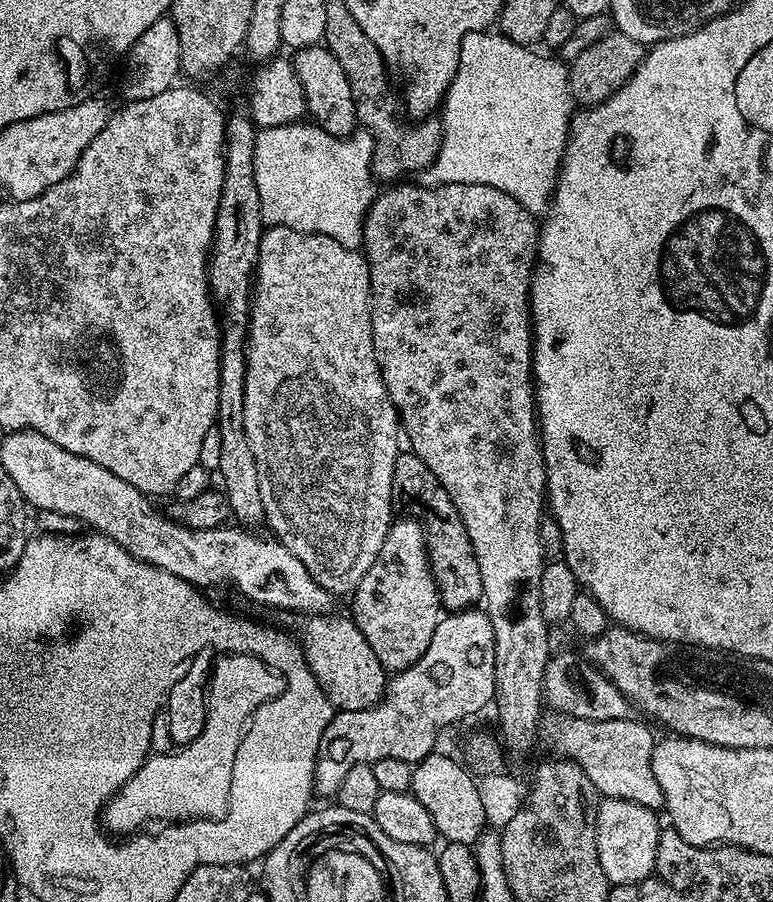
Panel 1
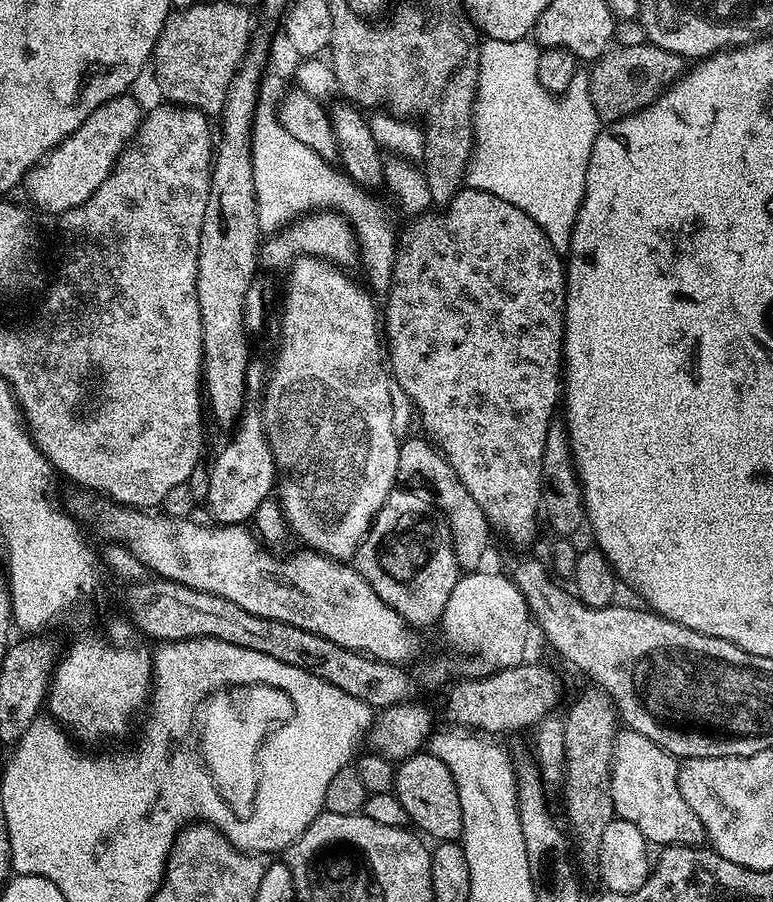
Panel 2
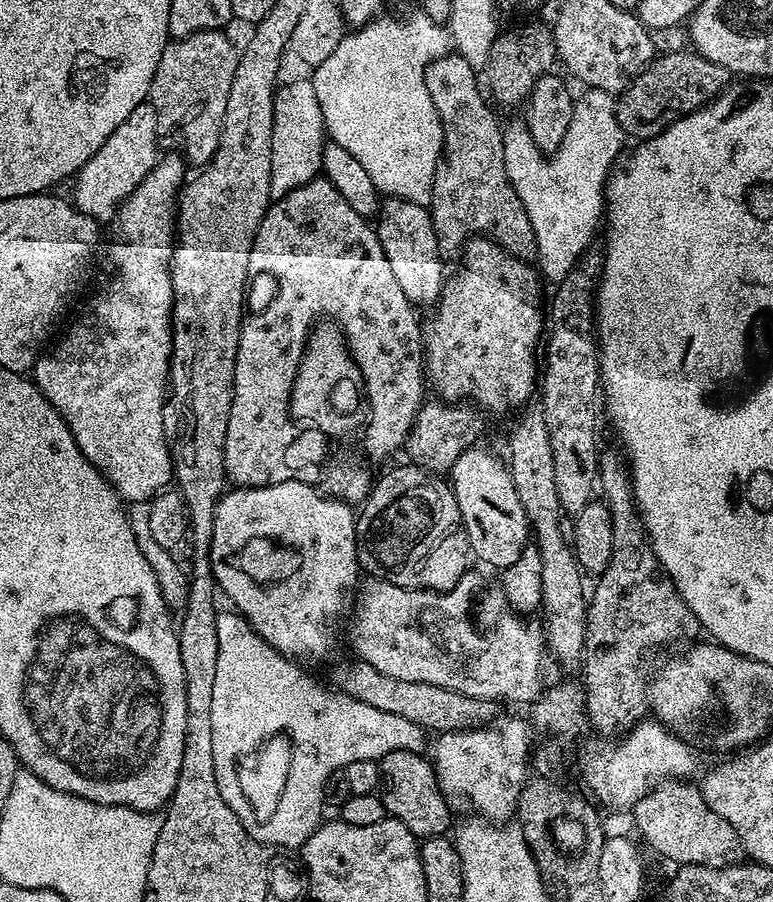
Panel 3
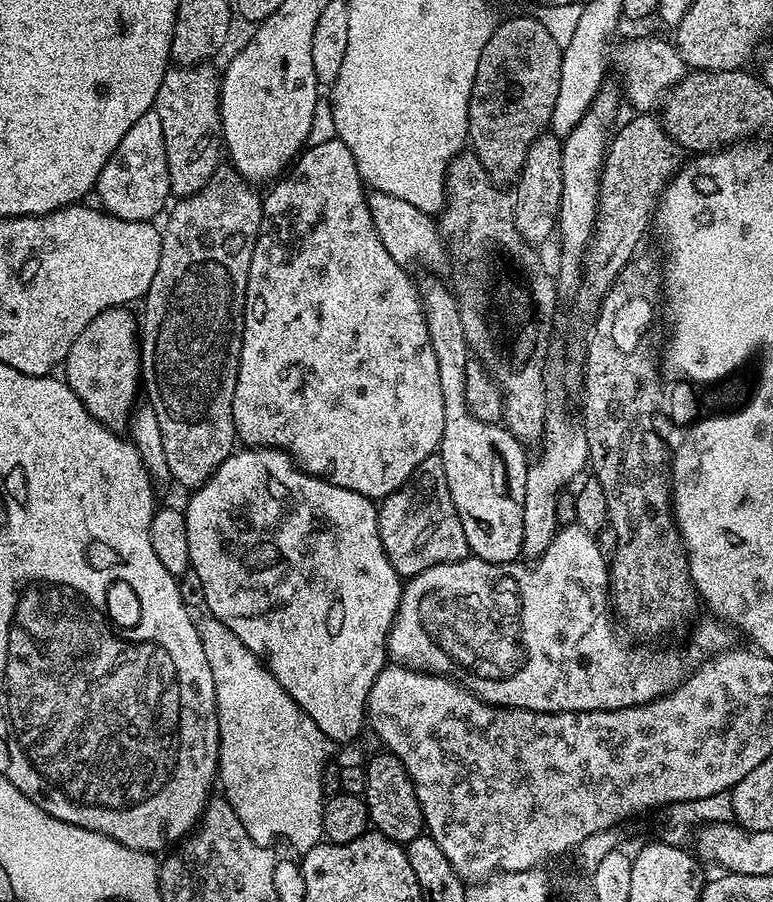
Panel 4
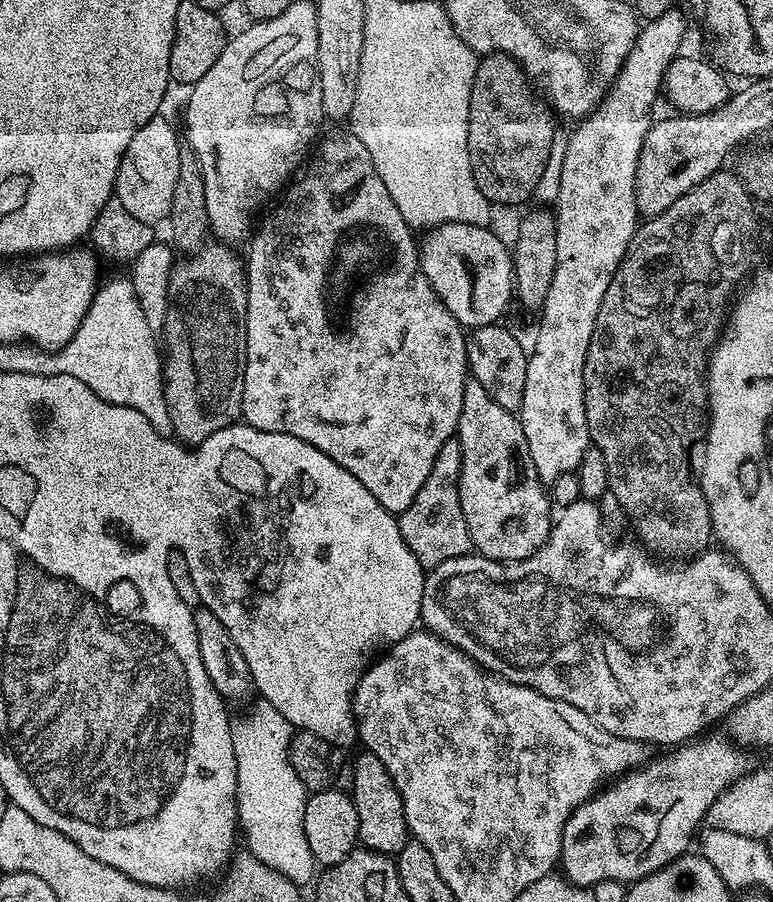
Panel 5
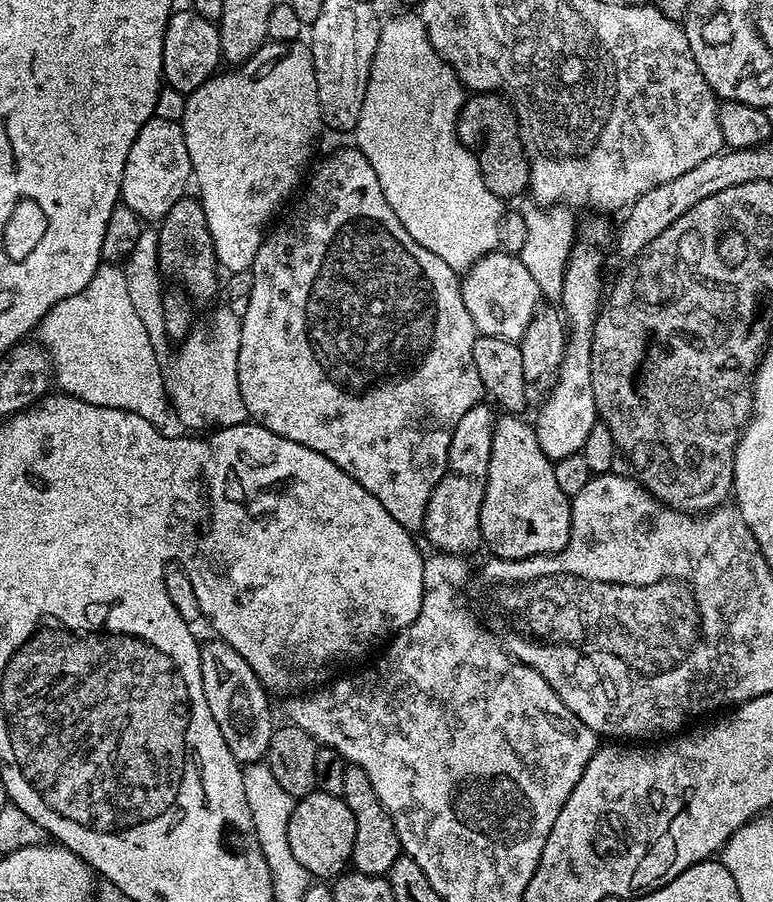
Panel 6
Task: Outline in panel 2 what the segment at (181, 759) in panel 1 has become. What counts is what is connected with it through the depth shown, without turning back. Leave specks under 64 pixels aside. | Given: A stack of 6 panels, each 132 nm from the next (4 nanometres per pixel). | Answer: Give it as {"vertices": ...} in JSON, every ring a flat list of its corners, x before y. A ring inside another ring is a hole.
{"vertices":[[239,685,220,691,224,692,211,700,204,716,204,762,215,778,221,796,234,814,243,818,249,816,256,805,259,748,271,730,292,718,296,711,282,690,276,687]]}

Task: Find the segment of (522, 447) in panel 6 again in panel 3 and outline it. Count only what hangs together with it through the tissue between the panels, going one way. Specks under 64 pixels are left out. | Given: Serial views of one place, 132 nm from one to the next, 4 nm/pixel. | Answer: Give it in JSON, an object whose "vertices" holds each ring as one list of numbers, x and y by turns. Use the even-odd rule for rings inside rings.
{"vertices":[[388,198,378,209,374,227,378,242,386,254,386,262,390,262,390,271,394,273,398,286,402,286,402,294,406,294,406,298,414,306,435,305,444,290,446,271,444,272,444,264,440,261,442,253,434,234,431,211,425,205,409,200],[473,446,464,451,454,462,450,473,452,492,462,514,464,529,468,535,468,547,471,555,484,564,493,564,496,570,509,568,530,544,528,515,524,512,514,490,514,482,509,465,492,452,481,446]]}

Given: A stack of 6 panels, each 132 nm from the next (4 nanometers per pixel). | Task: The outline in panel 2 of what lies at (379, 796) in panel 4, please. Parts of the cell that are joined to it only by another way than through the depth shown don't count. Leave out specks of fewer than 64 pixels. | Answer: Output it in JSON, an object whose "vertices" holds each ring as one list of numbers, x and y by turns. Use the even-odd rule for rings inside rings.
{"vertices":[[427,750,415,752,395,765,396,786,394,794,398,802,402,802,402,810,406,810,409,821,425,837,433,836,436,842,452,842,463,833,462,802,458,800,458,786,454,786,454,778,437,756]]}

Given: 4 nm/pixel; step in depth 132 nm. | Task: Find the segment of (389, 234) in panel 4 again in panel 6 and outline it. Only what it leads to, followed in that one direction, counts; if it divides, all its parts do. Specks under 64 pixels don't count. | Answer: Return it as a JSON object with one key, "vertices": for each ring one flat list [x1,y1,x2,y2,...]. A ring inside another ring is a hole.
{"vertices":[[504,251,488,252,481,260,476,260,463,273,460,293,479,335,518,342,526,334,530,318,534,318,536,309,541,307,542,295,519,255,512,253,511,256]]}

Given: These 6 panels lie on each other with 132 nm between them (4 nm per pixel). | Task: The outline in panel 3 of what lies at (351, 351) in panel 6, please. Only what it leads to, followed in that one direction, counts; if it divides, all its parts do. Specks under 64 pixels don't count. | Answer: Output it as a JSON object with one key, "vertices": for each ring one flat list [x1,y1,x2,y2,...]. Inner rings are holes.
{"vertices":[[326,178,310,180,290,190,284,196,273,199,269,204,266,214,260,220,260,225,256,231,256,237,250,250,250,262,257,269,269,272,276,279,276,293,272,296,272,301,265,306,261,312,256,312,247,317,241,323,240,337,238,338,238,350,236,351,236,365,234,366,234,394,232,395,232,405,230,406,230,422,226,422,226,446,224,447,224,474,229,481,233,480,236,488,261,488,270,486,278,482,295,480,307,468,312,468,315,464,320,464,324,460,324,443,326,437,323,432,307,430,300,433,297,421,293,420,292,413,289,412,290,394,294,386,294,378,298,374,300,360,304,357,304,347,308,344,308,333,312,331,318,318,334,318,344,332,344,337,348,340,348,349,352,351,352,356,356,360,356,365,360,367,360,377,364,379,364,391,367,403,370,405,370,419,367,421,364,432,364,448,376,460,384,460,391,452,396,452,405,447,408,439,408,432,412,429,412,423,416,420,416,412,421,404,425,403,424,388,426,392,426,377,424,374,424,342,422,339,422,320,416,317,417,309,402,294,402,286,398,286,398,281,394,278,394,273,390,271,390,262,386,262,386,254,376,237,375,227,365,217,358,214,358,210,353,210,346,198,338,194,332,183]]}

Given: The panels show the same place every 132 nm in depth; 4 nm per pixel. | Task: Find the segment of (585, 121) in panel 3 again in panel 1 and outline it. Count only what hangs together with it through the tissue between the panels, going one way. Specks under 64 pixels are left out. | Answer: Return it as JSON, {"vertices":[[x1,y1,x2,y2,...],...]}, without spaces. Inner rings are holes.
{"vertices":[[496,30,468,32,460,43,458,70,448,89,452,91,452,120,484,120,484,183,482,186,494,186,498,190,510,194,510,198,517,200,528,212,540,214,540,211,543,213,554,199,556,182,560,174,560,163,564,160,564,150,568,146,568,129,574,115,574,101,572,91,568,88,568,64,559,58,551,60,550,57,543,56,542,53,536,51,540,50,533,50,531,47,507,40]]}

